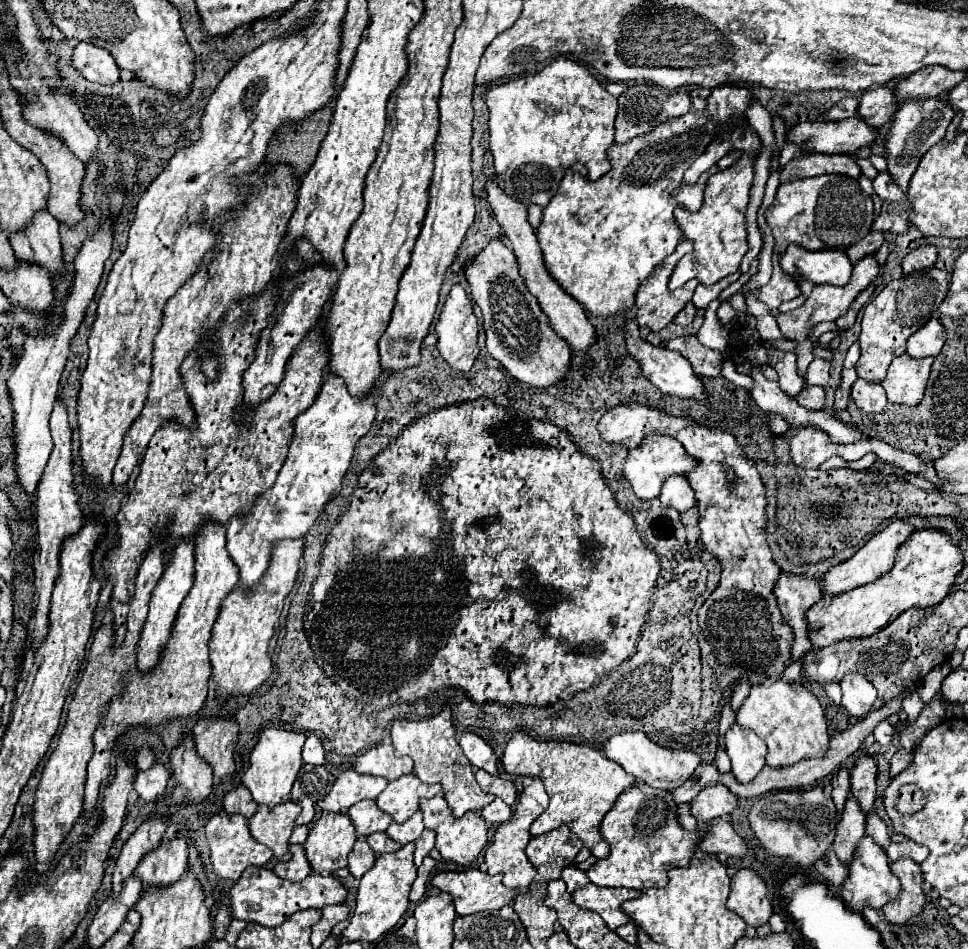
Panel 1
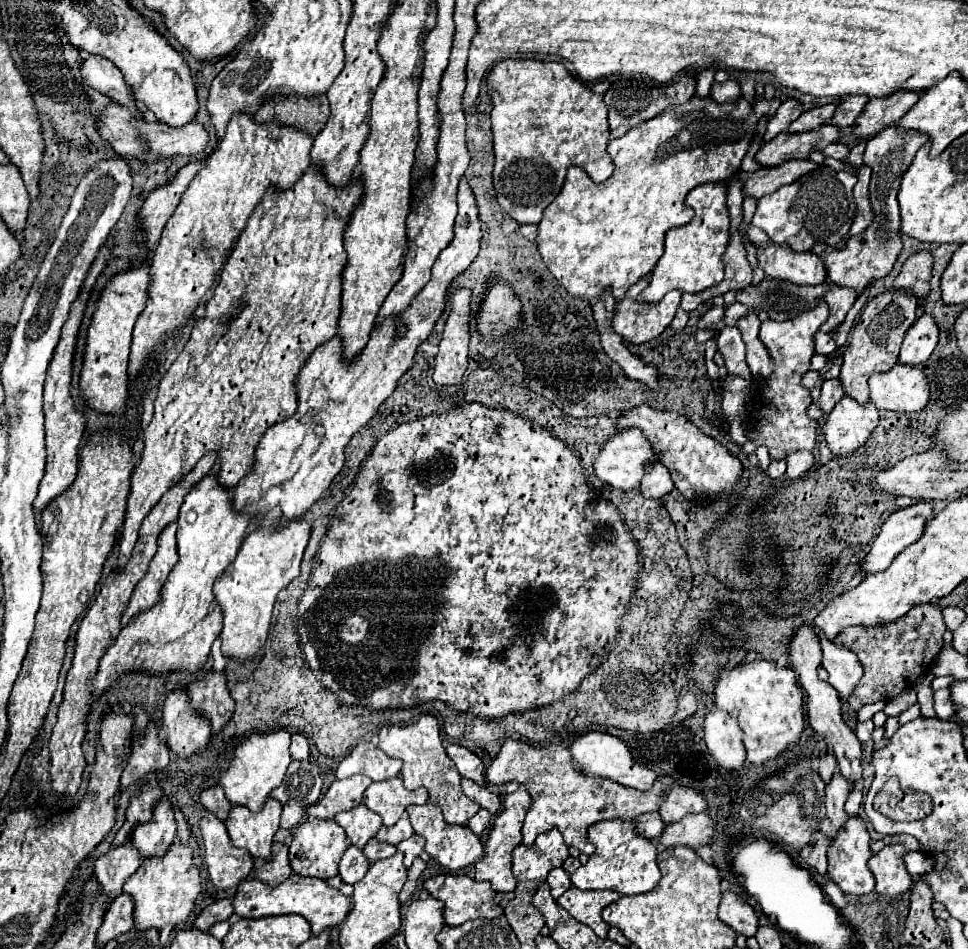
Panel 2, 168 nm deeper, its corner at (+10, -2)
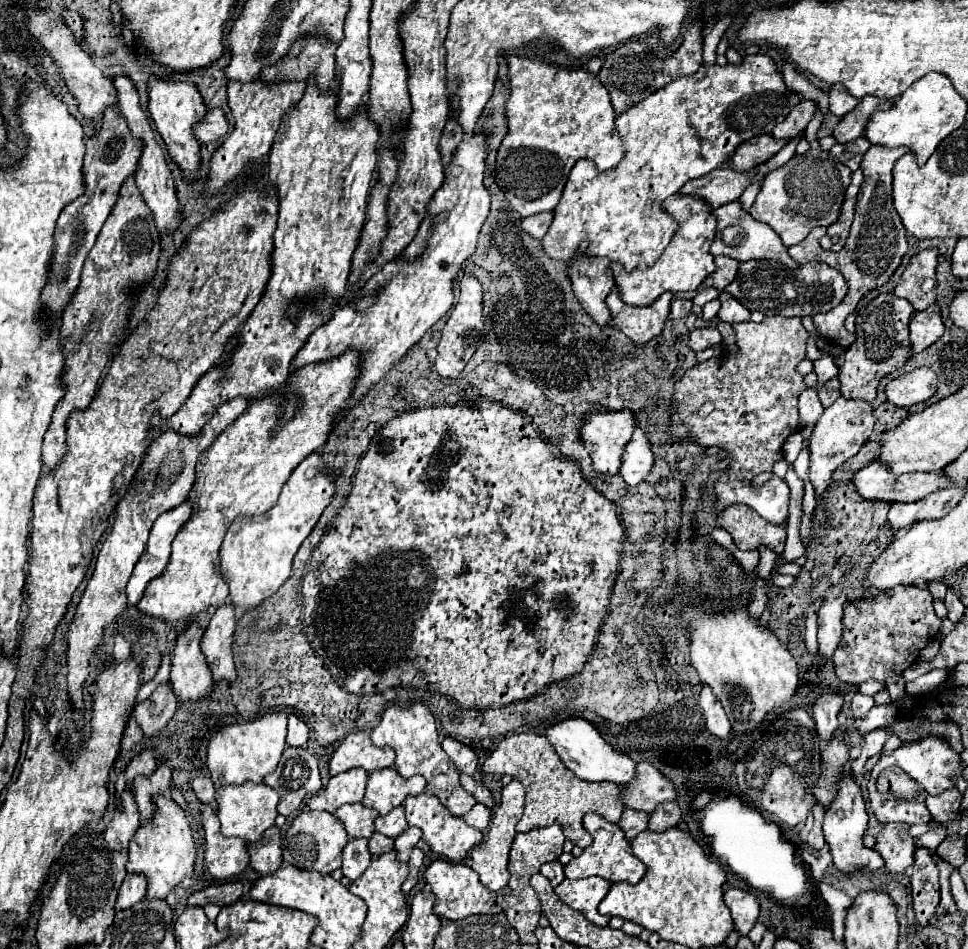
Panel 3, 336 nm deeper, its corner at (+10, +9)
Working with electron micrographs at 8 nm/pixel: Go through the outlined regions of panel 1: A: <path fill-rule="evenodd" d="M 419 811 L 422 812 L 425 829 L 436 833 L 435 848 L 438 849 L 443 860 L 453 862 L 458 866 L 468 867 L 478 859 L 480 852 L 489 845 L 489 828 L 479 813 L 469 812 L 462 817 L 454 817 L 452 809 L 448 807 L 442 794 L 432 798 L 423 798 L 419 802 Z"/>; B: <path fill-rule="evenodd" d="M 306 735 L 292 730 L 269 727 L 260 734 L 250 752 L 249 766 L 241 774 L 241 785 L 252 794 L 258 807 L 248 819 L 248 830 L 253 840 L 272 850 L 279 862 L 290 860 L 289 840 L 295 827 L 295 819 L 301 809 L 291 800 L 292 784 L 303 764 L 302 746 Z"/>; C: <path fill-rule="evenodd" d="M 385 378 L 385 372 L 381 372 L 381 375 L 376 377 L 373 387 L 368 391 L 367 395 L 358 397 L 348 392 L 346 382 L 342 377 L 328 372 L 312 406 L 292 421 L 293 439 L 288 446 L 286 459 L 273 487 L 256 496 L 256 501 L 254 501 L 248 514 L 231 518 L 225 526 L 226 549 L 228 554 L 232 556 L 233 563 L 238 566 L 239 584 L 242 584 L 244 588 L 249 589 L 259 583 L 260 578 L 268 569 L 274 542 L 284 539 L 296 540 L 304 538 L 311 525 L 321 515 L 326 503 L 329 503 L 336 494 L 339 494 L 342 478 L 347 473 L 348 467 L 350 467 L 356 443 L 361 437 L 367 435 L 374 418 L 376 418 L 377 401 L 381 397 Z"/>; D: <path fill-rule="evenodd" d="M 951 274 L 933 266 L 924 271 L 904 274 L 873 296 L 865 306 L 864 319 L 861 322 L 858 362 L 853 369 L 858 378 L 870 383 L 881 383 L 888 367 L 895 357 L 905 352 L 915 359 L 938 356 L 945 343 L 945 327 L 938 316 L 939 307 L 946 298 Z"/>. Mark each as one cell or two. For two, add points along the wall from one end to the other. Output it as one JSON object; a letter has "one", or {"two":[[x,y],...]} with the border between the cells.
{"A":"one","B":{"two":[[291,800],[273,807],[263,803],[259,804]]},"C":"one","D":{"two":[[937,317],[930,318],[907,339],[905,351]]}}

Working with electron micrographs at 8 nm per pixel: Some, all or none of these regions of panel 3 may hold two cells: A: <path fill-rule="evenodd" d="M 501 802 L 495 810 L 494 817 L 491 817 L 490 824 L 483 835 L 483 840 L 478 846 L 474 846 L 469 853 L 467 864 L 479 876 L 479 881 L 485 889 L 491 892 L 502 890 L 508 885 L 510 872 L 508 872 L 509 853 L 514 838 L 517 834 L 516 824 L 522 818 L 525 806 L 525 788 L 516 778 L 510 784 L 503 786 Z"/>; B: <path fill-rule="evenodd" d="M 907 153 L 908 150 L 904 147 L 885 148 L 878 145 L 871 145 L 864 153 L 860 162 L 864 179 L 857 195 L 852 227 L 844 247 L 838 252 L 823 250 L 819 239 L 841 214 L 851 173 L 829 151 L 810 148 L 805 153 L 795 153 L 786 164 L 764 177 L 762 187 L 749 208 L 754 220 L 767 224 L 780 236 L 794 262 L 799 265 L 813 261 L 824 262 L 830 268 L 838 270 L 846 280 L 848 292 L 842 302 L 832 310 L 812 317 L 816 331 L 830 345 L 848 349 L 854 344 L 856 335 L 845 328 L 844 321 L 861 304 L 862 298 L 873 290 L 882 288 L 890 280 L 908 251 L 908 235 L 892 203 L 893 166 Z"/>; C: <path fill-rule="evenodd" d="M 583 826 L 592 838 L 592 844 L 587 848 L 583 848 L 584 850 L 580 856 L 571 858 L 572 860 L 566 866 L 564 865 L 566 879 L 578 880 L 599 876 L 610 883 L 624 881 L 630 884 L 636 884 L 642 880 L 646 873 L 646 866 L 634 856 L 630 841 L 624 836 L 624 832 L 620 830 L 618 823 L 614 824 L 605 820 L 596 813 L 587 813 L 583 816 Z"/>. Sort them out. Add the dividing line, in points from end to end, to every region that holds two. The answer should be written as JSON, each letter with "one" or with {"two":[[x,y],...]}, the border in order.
{"A":"one","B":{"two":[[824,229],[821,226],[815,226],[803,239],[787,248]]},"C":"one"}

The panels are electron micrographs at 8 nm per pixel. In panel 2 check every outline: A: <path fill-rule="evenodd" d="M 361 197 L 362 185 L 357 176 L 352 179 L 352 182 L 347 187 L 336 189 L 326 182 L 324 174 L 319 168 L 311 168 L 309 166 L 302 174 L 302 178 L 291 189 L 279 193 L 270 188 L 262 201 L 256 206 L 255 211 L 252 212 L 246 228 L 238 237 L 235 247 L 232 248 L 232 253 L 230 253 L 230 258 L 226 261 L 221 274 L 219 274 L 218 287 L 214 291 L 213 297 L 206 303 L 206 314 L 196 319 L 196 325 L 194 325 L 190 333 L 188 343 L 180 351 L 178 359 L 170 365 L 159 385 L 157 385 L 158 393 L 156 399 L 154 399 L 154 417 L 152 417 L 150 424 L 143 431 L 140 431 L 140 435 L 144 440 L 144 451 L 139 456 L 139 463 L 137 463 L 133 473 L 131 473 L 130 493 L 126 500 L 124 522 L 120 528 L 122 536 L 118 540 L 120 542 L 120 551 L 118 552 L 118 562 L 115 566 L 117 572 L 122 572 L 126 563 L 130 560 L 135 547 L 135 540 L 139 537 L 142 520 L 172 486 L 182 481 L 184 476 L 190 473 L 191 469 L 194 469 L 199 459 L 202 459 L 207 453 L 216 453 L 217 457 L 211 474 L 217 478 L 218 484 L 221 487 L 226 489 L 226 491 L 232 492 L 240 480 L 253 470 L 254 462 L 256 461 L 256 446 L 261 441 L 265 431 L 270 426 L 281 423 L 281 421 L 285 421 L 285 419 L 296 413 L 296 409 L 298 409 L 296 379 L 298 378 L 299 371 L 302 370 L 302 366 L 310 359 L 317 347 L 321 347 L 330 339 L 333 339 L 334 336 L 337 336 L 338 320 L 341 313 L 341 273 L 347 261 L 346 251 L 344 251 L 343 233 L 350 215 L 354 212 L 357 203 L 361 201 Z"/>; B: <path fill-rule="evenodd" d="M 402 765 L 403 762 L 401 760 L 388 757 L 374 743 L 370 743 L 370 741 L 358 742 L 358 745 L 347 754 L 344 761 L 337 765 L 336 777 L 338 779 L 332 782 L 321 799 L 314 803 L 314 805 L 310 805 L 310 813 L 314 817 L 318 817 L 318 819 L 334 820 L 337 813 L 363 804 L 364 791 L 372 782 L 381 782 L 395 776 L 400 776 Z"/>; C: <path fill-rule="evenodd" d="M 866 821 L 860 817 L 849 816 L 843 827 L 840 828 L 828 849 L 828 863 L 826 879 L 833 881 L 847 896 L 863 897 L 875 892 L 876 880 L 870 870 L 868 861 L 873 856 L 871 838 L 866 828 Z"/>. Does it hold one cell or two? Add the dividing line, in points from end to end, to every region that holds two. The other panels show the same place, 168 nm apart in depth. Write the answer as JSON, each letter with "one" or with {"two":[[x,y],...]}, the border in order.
{"A":"one","B":{"two":[[338,779],[360,773],[367,775],[373,781]]},"C":"one"}

